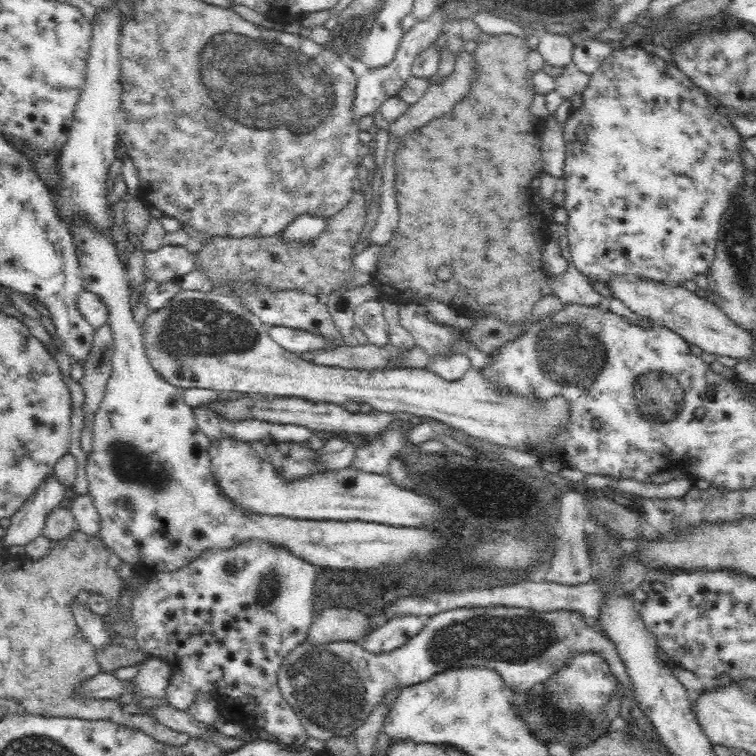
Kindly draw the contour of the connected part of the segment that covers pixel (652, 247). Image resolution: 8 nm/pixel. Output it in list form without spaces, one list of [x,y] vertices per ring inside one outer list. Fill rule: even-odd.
[[[634,44],[620,50],[612,50],[602,66],[589,75],[588,84],[581,95],[582,104],[578,108],[570,110],[562,133],[562,146],[564,147],[564,166],[561,174],[562,180],[564,180],[562,208],[568,216],[564,228],[566,228],[565,236],[568,238],[572,264],[582,276],[604,292],[613,288],[613,282],[617,279],[624,281],[654,280],[659,284],[672,287],[683,287],[686,282],[696,282],[699,277],[705,276],[704,273],[708,274],[714,265],[722,220],[724,220],[734,196],[738,192],[742,192],[742,188],[749,183],[747,179],[749,171],[744,166],[744,158],[742,158],[745,138],[738,131],[738,127],[734,126],[732,118],[720,108],[720,105],[710,102],[706,92],[702,92],[698,86],[694,86],[672,61],[664,61],[658,55],[648,53],[644,51],[644,48],[636,47]]]

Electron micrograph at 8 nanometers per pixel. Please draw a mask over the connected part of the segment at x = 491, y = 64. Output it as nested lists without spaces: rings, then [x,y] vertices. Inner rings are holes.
[[[481,31],[475,40],[467,46],[471,53],[474,70],[470,70],[469,83],[463,98],[457,100],[446,114],[435,118],[426,126],[411,130],[397,141],[398,146],[393,158],[394,180],[392,180],[392,190],[394,190],[394,204],[396,204],[396,212],[398,212],[398,222],[396,222],[396,229],[388,242],[380,245],[380,250],[378,250],[376,260],[374,260],[376,270],[370,278],[370,284],[377,292],[392,296],[392,300],[400,302],[401,305],[414,303],[428,306],[433,303],[440,303],[460,314],[471,317],[478,323],[494,319],[500,324],[506,325],[506,327],[518,327],[523,326],[530,320],[530,314],[540,300],[550,296],[557,297],[552,277],[544,269],[542,263],[542,245],[546,243],[546,239],[542,238],[540,222],[532,220],[532,212],[530,212],[529,198],[532,195],[530,181],[537,175],[542,175],[541,154],[544,147],[542,138],[544,132],[543,120],[532,112],[532,102],[534,102],[534,94],[537,92],[533,81],[534,73],[528,68],[526,62],[528,52],[531,49],[527,43],[527,38],[522,38],[518,34],[489,35],[484,31]],[[442,262],[453,262],[455,265],[456,273],[450,281],[442,281],[437,276],[438,266]]]

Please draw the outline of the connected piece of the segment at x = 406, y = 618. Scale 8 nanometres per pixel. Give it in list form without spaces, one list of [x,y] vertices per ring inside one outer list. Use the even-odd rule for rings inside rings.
[[[412,614],[392,616],[382,627],[376,626],[358,643],[368,654],[388,654],[404,646],[423,627],[424,620]]]

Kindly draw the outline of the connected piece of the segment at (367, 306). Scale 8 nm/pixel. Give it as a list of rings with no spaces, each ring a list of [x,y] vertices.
[[[369,301],[356,308],[355,325],[358,326],[372,344],[383,345],[388,343],[388,330],[383,307],[378,301]]]

